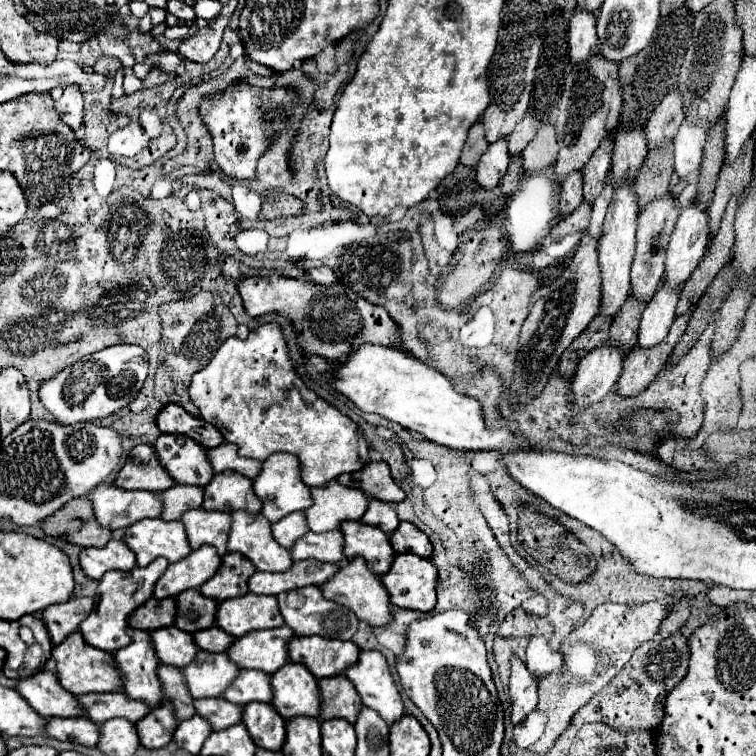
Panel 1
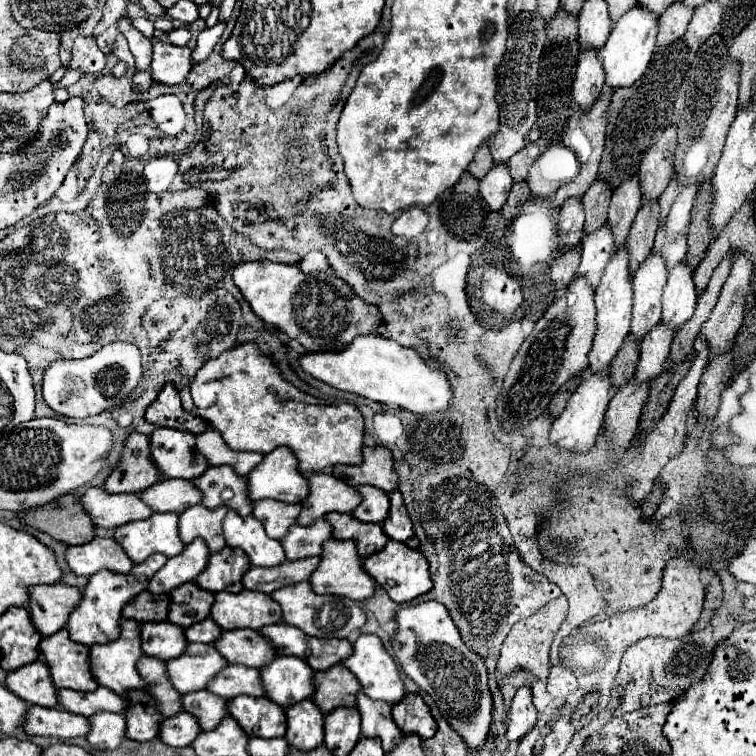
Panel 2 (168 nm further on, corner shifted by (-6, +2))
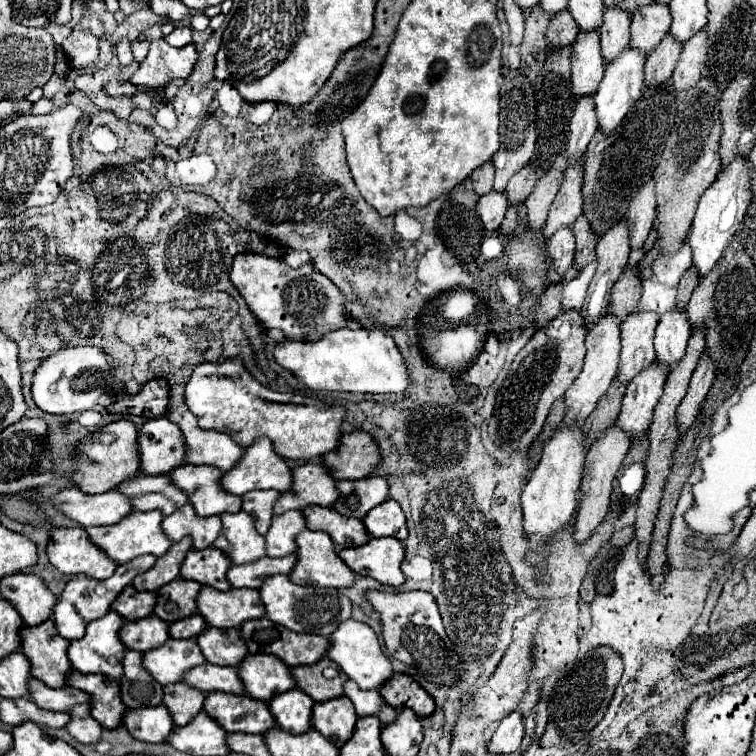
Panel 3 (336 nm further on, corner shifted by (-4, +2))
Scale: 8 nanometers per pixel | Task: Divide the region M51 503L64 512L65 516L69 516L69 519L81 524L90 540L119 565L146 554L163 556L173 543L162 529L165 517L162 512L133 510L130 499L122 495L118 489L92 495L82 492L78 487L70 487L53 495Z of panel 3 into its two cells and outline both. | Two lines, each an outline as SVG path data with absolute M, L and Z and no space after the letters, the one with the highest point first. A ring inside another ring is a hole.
M70 487L53 495L51 503L85 529L114 525L133 511L130 499L118 489L92 495Z
M133 510L128 516L120 520L114 525L104 525L103 527L88 527L85 529L90 540L106 552L111 560L117 561L117 564L126 564L137 556L150 554L153 556L163 556L170 548L173 540L170 540L162 529L164 514L159 510L151 510L142 512Z

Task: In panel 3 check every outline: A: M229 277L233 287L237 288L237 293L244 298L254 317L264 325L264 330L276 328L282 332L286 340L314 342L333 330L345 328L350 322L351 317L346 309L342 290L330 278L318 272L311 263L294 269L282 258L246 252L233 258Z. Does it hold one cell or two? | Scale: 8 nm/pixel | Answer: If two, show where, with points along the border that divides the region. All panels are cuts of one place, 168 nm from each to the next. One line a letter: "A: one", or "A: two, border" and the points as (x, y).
A: one

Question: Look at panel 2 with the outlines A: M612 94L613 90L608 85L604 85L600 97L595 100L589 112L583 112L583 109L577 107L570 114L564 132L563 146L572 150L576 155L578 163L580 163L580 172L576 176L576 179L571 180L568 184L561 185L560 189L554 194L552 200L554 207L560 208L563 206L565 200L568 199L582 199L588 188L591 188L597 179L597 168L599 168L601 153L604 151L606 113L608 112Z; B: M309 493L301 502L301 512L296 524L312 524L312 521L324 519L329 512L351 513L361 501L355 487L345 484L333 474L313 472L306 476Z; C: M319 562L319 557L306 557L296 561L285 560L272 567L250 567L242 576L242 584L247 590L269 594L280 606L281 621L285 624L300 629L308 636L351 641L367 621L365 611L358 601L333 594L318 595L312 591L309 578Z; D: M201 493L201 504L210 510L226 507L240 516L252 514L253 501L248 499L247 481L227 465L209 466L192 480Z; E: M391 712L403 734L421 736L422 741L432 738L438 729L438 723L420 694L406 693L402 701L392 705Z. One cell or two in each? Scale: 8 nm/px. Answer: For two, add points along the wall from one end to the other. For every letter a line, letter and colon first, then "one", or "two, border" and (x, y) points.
A: one
B: one
C: two, border (308, 581), (298, 581), (284, 585), (269, 594)
D: one
E: one

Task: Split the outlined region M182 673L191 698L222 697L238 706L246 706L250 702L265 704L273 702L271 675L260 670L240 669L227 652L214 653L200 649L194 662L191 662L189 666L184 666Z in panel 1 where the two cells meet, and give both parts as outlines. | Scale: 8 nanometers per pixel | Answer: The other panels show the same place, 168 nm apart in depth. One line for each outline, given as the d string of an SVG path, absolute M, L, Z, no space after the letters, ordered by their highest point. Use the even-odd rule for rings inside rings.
M200 649L197 658L182 668L191 698L221 697L238 678L241 669L227 652L214 653Z
M241 669L238 678L230 685L221 697L238 706L246 706L250 702L271 704L273 691L271 675L260 670Z

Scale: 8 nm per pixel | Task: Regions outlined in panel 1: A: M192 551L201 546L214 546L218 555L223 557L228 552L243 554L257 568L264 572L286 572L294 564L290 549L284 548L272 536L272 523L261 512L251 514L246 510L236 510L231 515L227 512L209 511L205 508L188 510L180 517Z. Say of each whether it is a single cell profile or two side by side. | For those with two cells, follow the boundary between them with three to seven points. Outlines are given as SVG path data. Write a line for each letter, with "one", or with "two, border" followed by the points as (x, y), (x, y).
A: two, border (232, 515), (226, 545), (228, 551)

